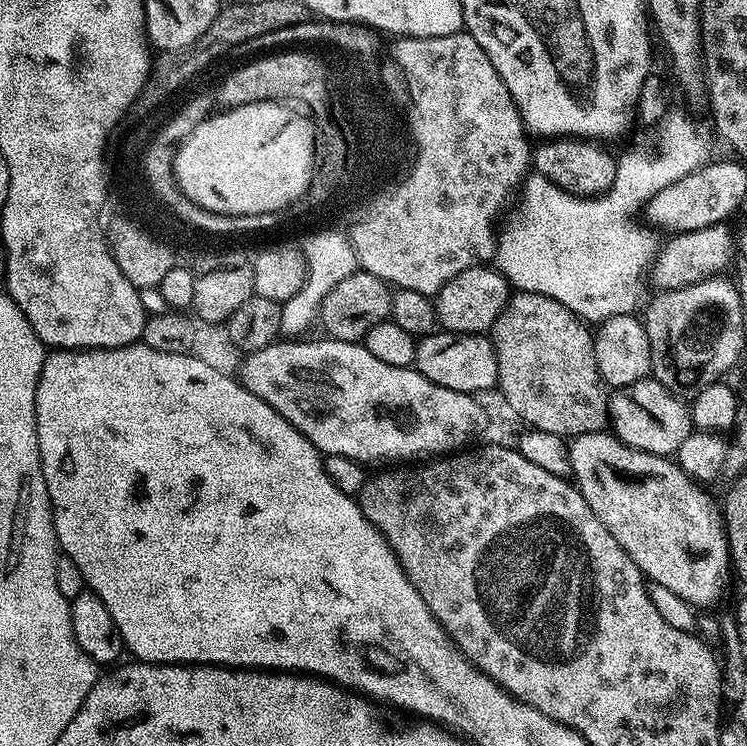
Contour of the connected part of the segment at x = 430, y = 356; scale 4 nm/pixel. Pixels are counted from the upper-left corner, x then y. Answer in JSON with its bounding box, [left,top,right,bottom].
[414,330,498,394]

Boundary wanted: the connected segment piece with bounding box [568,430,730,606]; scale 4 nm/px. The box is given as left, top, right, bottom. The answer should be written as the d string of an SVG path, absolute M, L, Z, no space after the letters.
M601 430L599 432L587 432L581 436L575 437L568 446L568 458L572 467L571 479L579 488L582 498L586 498L586 502L590 506L590 510L594 510L594 514L598 514L598 518L602 522L602 526L606 526L606 530L610 530L610 534L614 534L614 538L618 542L618 546L622 546L622 550L626 550L626 554L630 554L632 561L639 566L641 572L651 583L658 586L666 586L666 590L674 590L674 594L678 594L678 598L687 601L693 606L712 606L716 599L724 590L724 578L730 568L730 557L728 555L728 537L723 527L723 521L719 509L712 505L712 500L695 481L689 479L687 474L681 470L675 459L658 456L652 453L643 452L640 449L631 448L623 443L618 437L613 435L611 431Z

